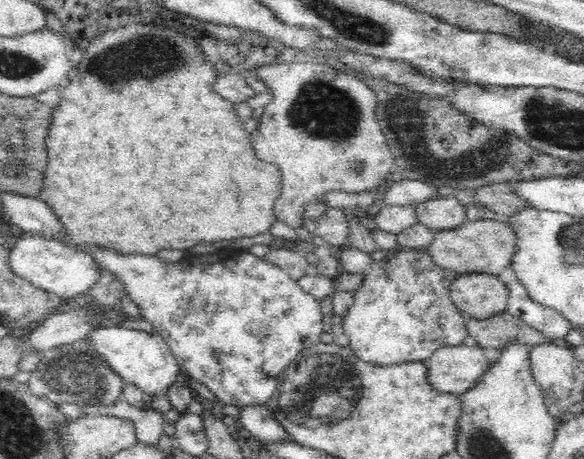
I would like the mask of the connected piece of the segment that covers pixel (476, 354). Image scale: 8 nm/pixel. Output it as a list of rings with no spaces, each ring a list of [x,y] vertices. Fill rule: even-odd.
[[[481,346],[443,347],[422,361],[428,365],[428,381],[439,392],[463,395],[477,386],[496,362],[496,354]]]

